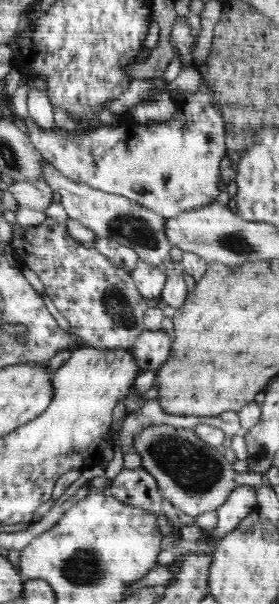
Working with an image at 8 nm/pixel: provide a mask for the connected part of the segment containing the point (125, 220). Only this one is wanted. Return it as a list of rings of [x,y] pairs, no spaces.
[[[43,160],[40,164],[42,177],[53,191],[61,195],[61,203],[69,217],[77,219],[77,222],[93,230],[96,237],[118,241],[121,245],[134,249],[143,261],[164,267],[164,263],[170,258],[171,242],[167,240],[167,234],[165,234],[163,216],[122,195],[110,194],[93,189],[85,183],[74,182],[63,176],[47,160]]]

